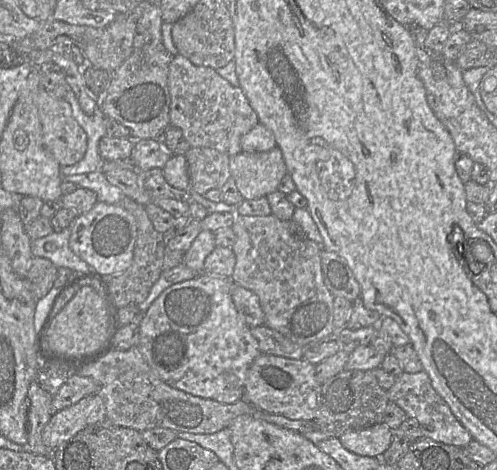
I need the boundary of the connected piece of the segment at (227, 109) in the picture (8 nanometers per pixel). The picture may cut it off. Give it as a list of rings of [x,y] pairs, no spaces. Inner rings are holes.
[[[178,54],[169,65],[168,89],[170,94],[169,117],[172,126],[182,130],[191,147],[207,147],[234,156],[242,152],[240,140],[258,123],[258,116],[250,106],[240,87],[235,87],[210,67],[194,65],[186,57]]]

